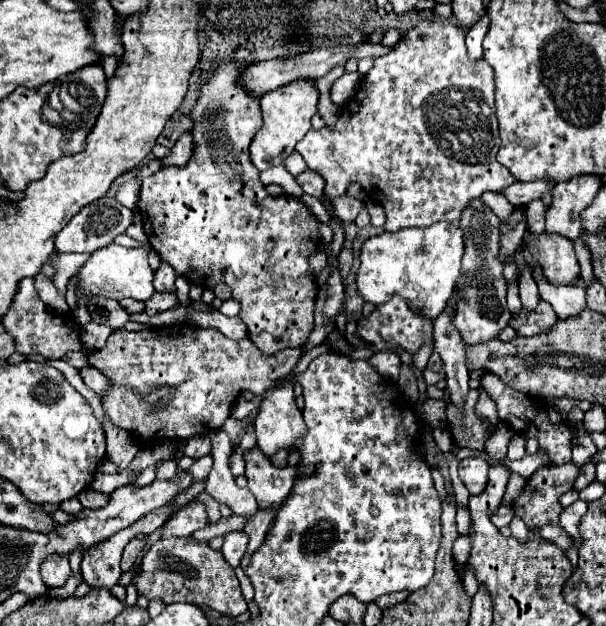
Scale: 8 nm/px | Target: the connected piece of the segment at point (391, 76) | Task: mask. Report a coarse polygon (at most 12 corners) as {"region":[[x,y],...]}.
{"region":[[450,19],[378,57],[296,151],[388,231],[516,181],[494,71]]}

